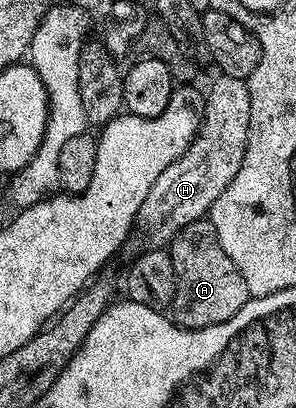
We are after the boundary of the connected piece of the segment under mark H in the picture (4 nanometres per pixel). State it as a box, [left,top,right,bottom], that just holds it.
[143,74,251,249]

